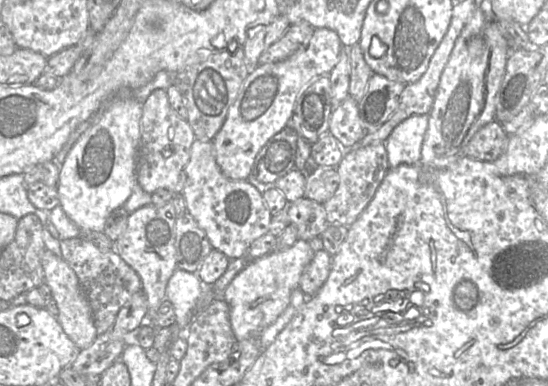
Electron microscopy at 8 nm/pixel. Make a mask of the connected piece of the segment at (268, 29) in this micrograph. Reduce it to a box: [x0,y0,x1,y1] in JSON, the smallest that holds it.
[243,18,290,72]

